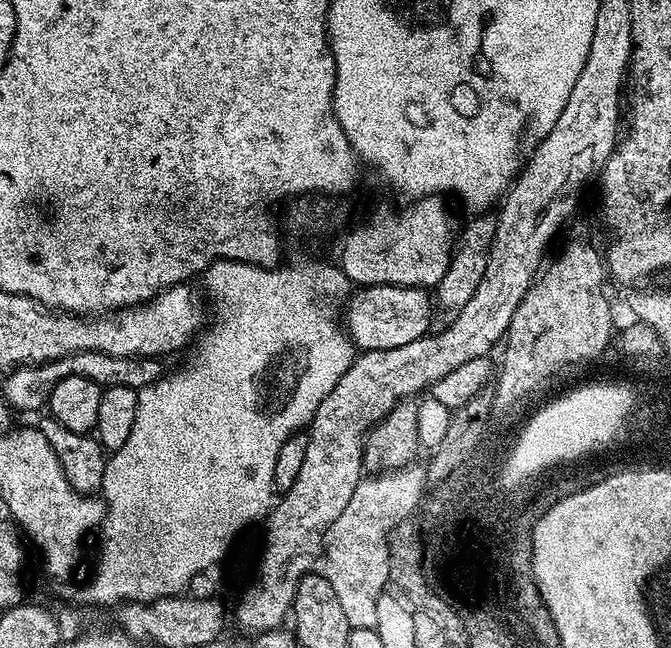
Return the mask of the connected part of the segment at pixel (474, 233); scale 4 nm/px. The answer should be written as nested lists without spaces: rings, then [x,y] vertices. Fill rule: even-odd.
[[[476,214],[471,218],[472,220],[463,228],[462,232],[457,233],[453,241],[451,260],[448,263],[446,274],[443,275],[434,290],[433,313],[428,327],[429,335],[436,335],[448,330],[466,303],[476,293],[477,286],[484,281],[486,258],[491,248],[496,220],[490,214]]]

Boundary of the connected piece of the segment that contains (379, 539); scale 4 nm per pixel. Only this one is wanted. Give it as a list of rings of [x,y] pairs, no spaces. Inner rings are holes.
[[[409,466],[397,468],[394,472],[381,472],[361,478],[354,494],[350,494],[350,502],[346,502],[346,510],[338,514],[337,520],[329,526],[324,535],[324,546],[322,549],[322,564],[324,568],[322,575],[330,586],[334,586],[334,595],[342,605],[346,613],[346,622],[350,622],[352,628],[377,627],[377,607],[379,596],[385,593],[386,585],[389,583],[388,566],[391,560],[391,550],[388,548],[390,530],[416,504],[416,496],[420,496],[420,487],[426,482],[426,472],[423,467]]]

